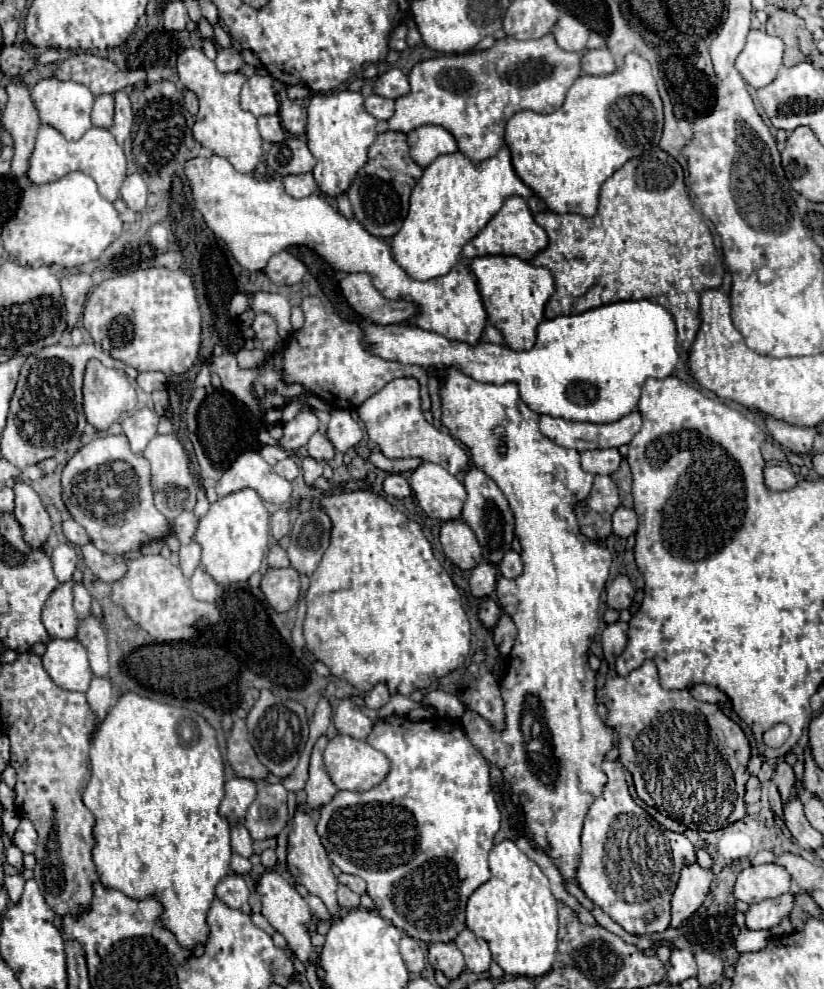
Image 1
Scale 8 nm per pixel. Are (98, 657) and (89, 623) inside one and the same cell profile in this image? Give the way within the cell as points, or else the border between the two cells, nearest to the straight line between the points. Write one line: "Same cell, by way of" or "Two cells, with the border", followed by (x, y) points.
Same cell, by way of (101, 637)

